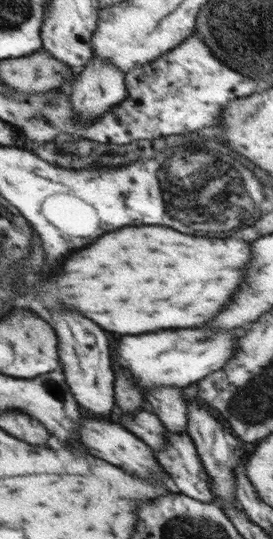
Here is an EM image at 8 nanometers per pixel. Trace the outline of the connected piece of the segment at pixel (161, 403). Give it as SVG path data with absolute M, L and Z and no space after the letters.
M155 387L146 398L164 427L171 433L187 433L187 402L179 387Z

